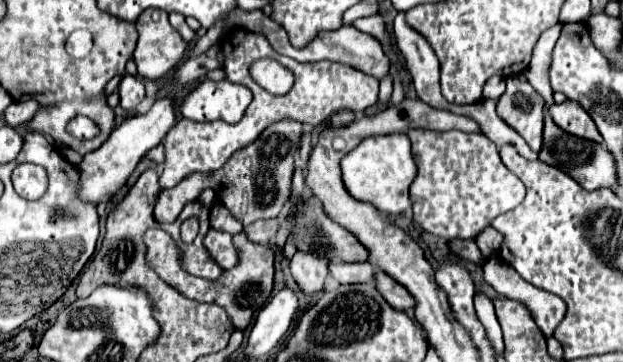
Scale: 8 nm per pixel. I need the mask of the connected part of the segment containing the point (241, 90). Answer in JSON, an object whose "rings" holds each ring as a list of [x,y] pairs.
{"rings":[[[203,79],[193,91],[181,99],[181,113],[191,121],[225,121],[239,123],[245,115],[253,95],[247,87],[235,85],[227,79]]]}

